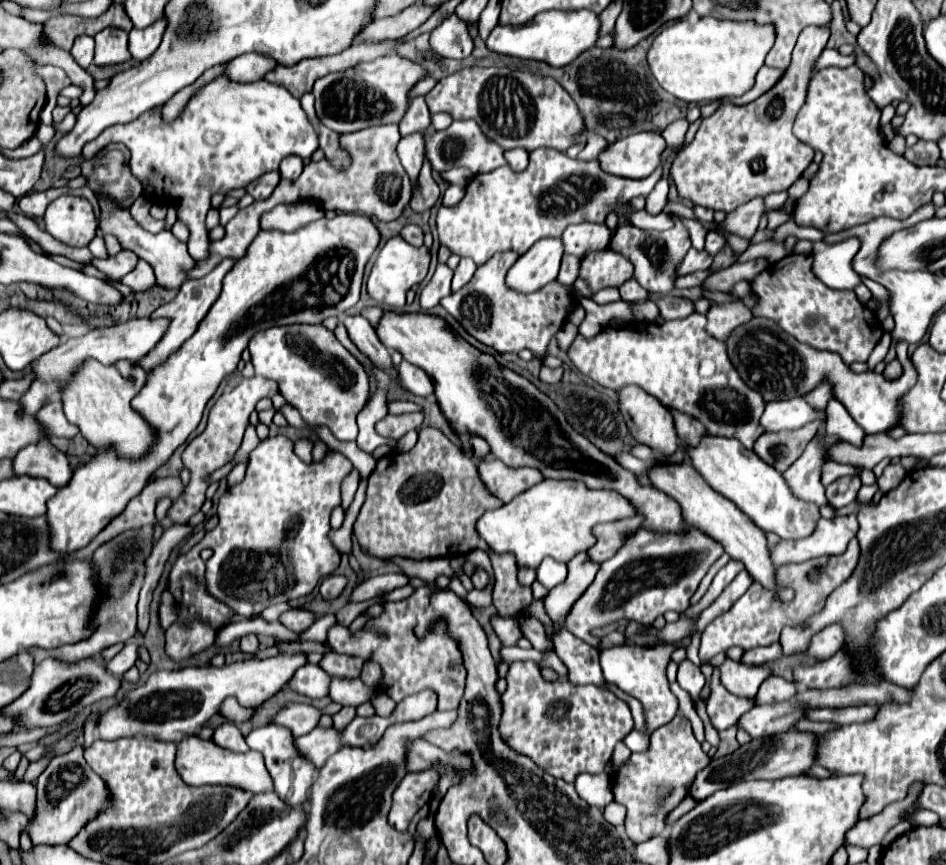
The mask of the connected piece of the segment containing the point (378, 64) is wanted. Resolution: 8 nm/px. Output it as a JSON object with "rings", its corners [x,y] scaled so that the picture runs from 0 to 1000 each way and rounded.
{"rings":[[[416,61],[385,71],[368,82],[342,87],[332,96],[334,131],[340,142],[355,154],[374,154],[395,145],[423,142],[431,124],[431,105],[448,89],[450,82],[444,75]]]}

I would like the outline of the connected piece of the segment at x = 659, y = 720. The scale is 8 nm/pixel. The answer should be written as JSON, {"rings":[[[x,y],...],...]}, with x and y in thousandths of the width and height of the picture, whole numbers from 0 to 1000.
{"rings":[[[660,743],[660,746],[634,753],[634,769],[636,769],[641,787],[651,792],[653,797],[662,799],[664,803],[672,806],[681,815],[685,845],[693,845],[696,840],[704,838],[706,834],[712,831],[712,827],[717,822],[717,808],[706,797],[706,785],[704,785],[704,769],[708,764],[710,750],[712,748],[708,748],[708,746],[677,748],[677,746],[662,746]]]}

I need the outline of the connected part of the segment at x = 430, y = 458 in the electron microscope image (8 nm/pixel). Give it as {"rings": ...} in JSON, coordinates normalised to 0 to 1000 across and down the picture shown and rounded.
{"rings":[[[446,494],[442,512],[431,524],[412,524],[400,531],[397,542],[389,551],[387,579],[374,605],[374,616],[383,632],[402,646],[442,644],[442,642],[490,642],[501,630],[512,630],[501,612],[512,591],[524,588],[531,582],[514,570],[505,554],[505,542],[499,528],[490,526],[467,498]]]}

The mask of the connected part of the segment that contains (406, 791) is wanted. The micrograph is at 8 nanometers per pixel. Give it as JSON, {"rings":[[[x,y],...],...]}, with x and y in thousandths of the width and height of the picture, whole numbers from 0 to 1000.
{"rings":[[[459,889],[446,891],[446,894],[431,894],[421,912],[416,914],[416,931],[410,942],[410,951],[419,961],[431,961],[431,954],[436,945],[442,940],[442,935],[455,926],[457,912],[463,903],[463,894]]]}

